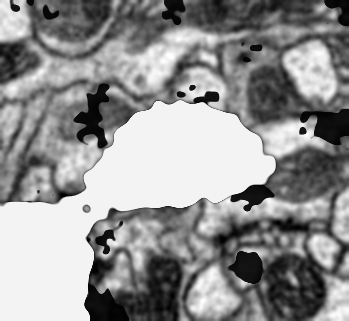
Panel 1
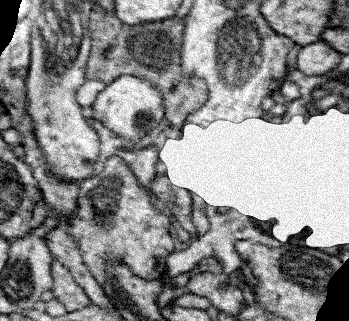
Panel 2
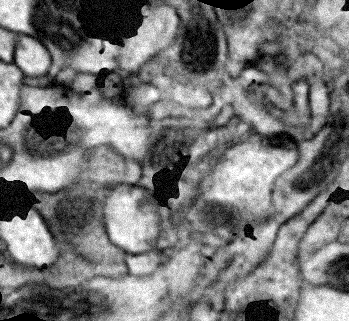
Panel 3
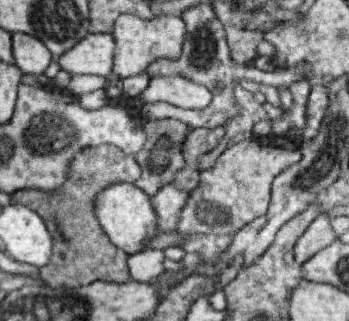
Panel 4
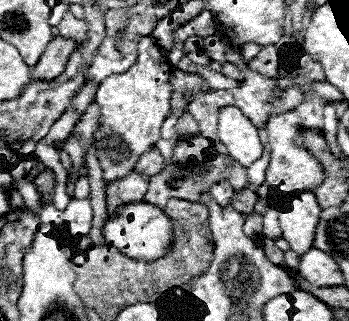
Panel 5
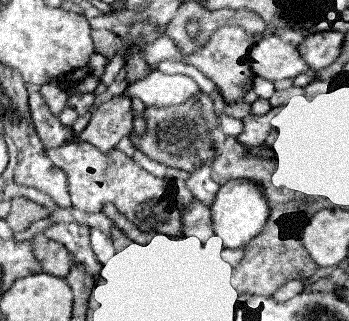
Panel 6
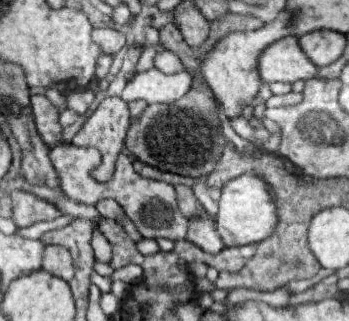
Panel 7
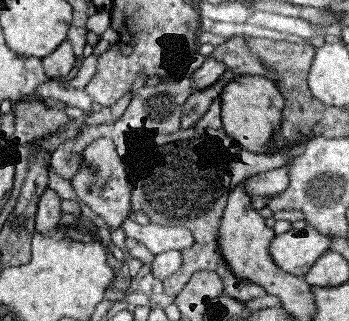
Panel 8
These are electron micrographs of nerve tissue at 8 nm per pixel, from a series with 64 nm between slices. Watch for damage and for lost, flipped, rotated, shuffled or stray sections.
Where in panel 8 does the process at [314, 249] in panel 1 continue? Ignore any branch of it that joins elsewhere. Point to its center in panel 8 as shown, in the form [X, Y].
[330, 268]

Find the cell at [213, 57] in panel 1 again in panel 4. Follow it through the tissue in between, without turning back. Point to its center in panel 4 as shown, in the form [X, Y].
[146, 266]

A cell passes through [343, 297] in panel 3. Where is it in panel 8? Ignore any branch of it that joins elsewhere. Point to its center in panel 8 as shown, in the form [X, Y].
[34, 24]

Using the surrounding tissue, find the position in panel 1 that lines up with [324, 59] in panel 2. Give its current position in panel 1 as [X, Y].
[327, 257]

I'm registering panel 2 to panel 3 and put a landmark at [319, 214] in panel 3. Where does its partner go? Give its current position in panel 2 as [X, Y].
[78, 280]

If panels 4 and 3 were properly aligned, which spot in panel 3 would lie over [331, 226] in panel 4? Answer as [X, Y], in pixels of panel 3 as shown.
[331, 226]

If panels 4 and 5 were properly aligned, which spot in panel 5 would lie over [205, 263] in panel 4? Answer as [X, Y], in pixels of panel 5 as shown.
[66, 161]

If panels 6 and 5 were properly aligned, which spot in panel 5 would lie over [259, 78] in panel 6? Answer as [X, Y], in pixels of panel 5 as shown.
[277, 219]

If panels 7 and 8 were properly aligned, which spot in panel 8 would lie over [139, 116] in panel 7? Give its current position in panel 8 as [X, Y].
[142, 206]

